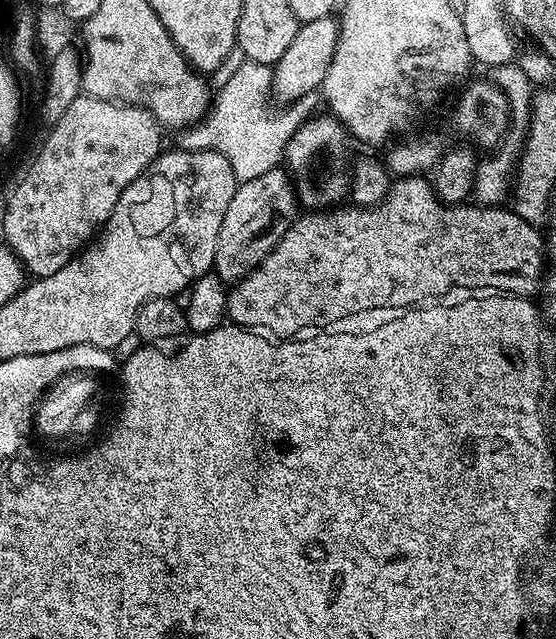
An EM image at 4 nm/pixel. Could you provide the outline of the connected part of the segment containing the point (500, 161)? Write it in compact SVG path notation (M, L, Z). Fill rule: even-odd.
M518 62L509 64L497 64L490 69L489 79L492 84L496 84L505 94L507 105L511 111L511 122L507 125L507 133L499 141L497 147L490 153L491 160L480 159L479 169L475 175L475 191L473 200L476 204L484 206L499 206L504 203L503 200L513 188L513 177L516 175L516 165L519 163L519 157L523 153L523 144L528 136L528 128L531 124L531 108L533 99L533 86L521 70Z

